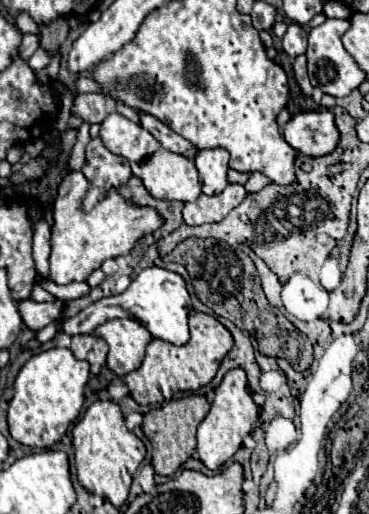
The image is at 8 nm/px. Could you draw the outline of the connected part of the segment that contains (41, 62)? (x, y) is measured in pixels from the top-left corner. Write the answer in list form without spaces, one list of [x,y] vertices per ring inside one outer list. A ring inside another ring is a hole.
[[[42,47],[28,59],[28,65],[30,65],[34,71],[40,71],[40,69],[48,67],[48,63],[50,63],[50,53],[48,53],[46,49],[42,49]]]

